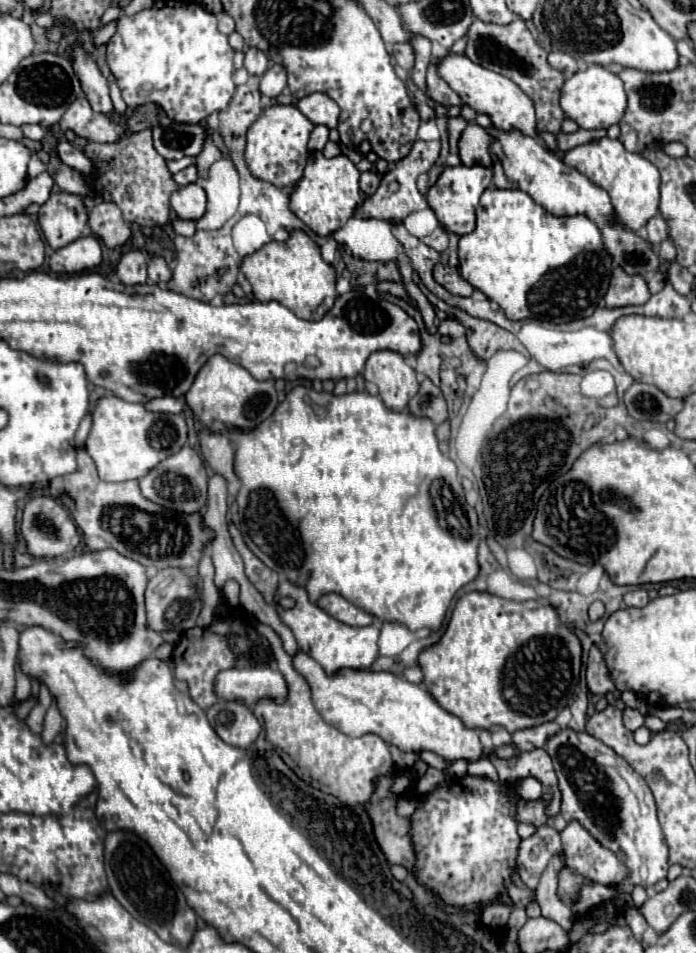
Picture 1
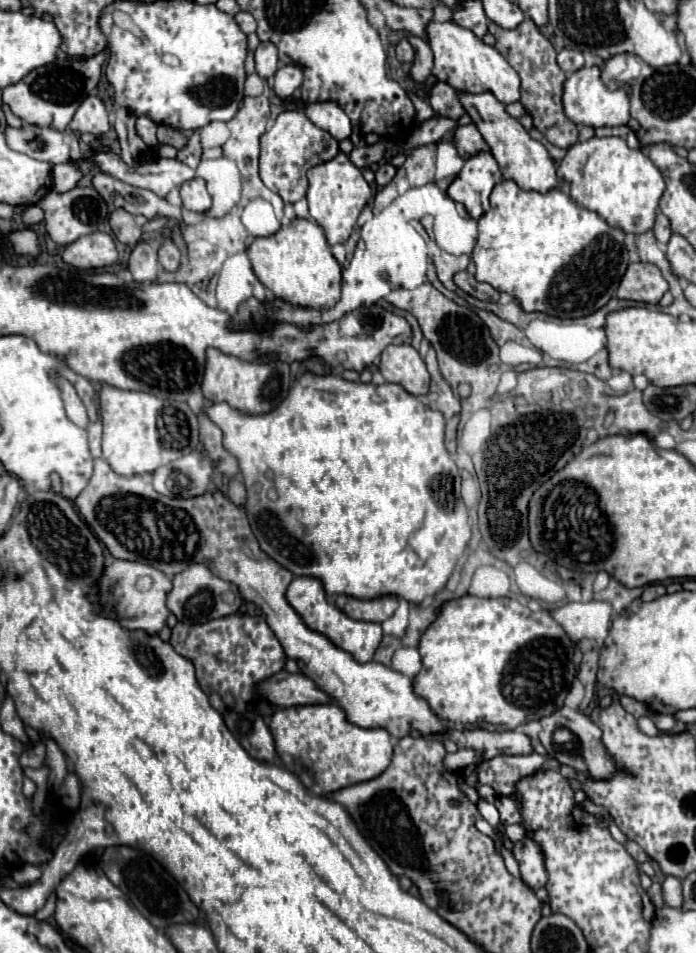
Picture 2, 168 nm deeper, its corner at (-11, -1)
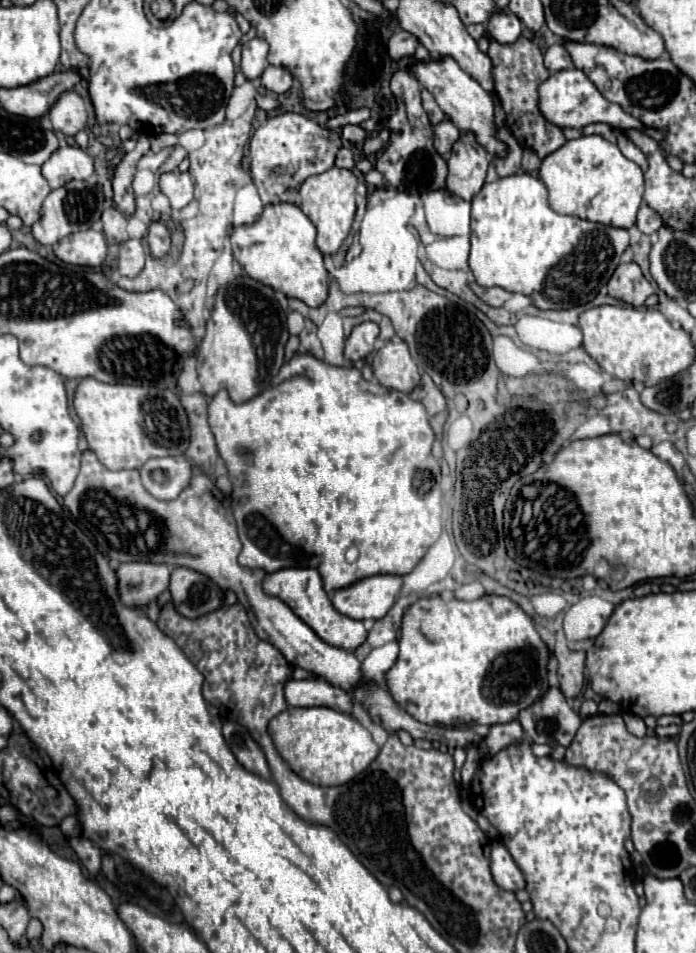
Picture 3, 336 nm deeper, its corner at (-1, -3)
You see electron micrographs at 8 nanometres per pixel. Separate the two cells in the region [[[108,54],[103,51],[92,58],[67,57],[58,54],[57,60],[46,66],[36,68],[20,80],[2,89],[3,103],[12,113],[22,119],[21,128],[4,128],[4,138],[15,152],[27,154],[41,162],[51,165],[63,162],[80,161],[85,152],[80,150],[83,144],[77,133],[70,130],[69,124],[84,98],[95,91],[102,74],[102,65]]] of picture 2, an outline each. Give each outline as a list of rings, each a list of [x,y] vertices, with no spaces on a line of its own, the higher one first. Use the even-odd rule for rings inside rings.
[[[105,51],[92,58],[58,54],[54,62],[32,70],[17,84],[2,89],[3,103],[11,108],[15,116],[22,119],[22,123],[66,130],[84,98],[96,90],[102,74],[102,65],[107,57]]]
[[[23,123],[21,128],[7,125],[3,134],[6,143],[15,152],[51,165],[80,161],[85,156],[85,152],[80,150],[83,144],[78,134],[70,127],[60,131]]]

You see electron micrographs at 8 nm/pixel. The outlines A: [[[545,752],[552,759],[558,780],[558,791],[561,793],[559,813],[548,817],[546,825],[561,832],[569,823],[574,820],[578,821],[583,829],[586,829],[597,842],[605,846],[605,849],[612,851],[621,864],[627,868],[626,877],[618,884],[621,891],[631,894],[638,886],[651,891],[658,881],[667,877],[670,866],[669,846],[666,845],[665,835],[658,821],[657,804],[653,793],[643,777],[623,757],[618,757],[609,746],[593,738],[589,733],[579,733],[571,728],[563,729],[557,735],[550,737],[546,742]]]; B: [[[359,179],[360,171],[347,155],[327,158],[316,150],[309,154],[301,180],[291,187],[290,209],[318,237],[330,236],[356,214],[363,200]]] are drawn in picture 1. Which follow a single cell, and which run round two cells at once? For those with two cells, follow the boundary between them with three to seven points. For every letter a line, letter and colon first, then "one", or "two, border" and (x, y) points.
A: one
B: one

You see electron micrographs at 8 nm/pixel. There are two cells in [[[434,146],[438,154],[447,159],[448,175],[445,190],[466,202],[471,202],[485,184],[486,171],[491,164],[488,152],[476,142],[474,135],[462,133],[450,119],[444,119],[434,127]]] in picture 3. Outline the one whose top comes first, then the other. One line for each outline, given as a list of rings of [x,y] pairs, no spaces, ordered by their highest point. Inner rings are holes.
[[[444,119],[442,123],[437,124],[437,127],[434,127],[434,146],[438,154],[447,158],[462,134],[462,131],[450,119]]]
[[[463,133],[446,159],[448,175],[445,190],[471,202],[485,184],[491,157],[476,142],[474,135]]]

